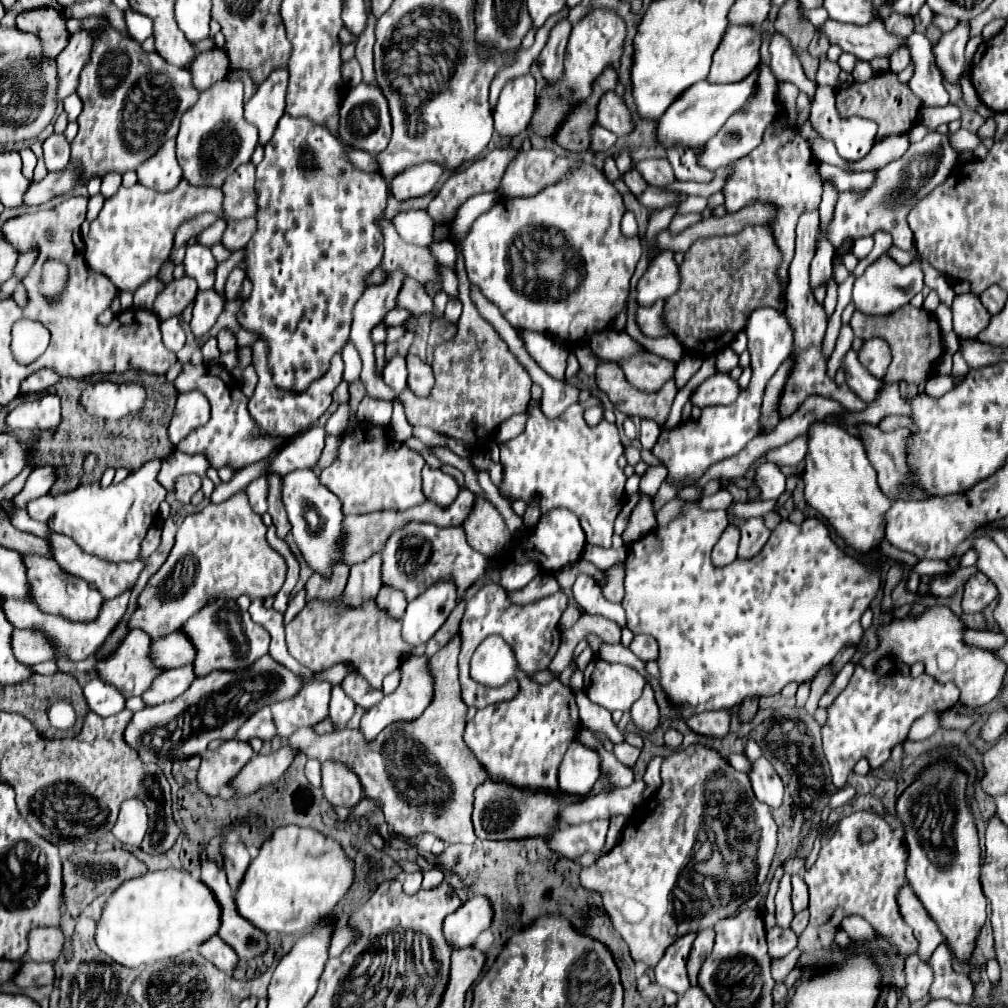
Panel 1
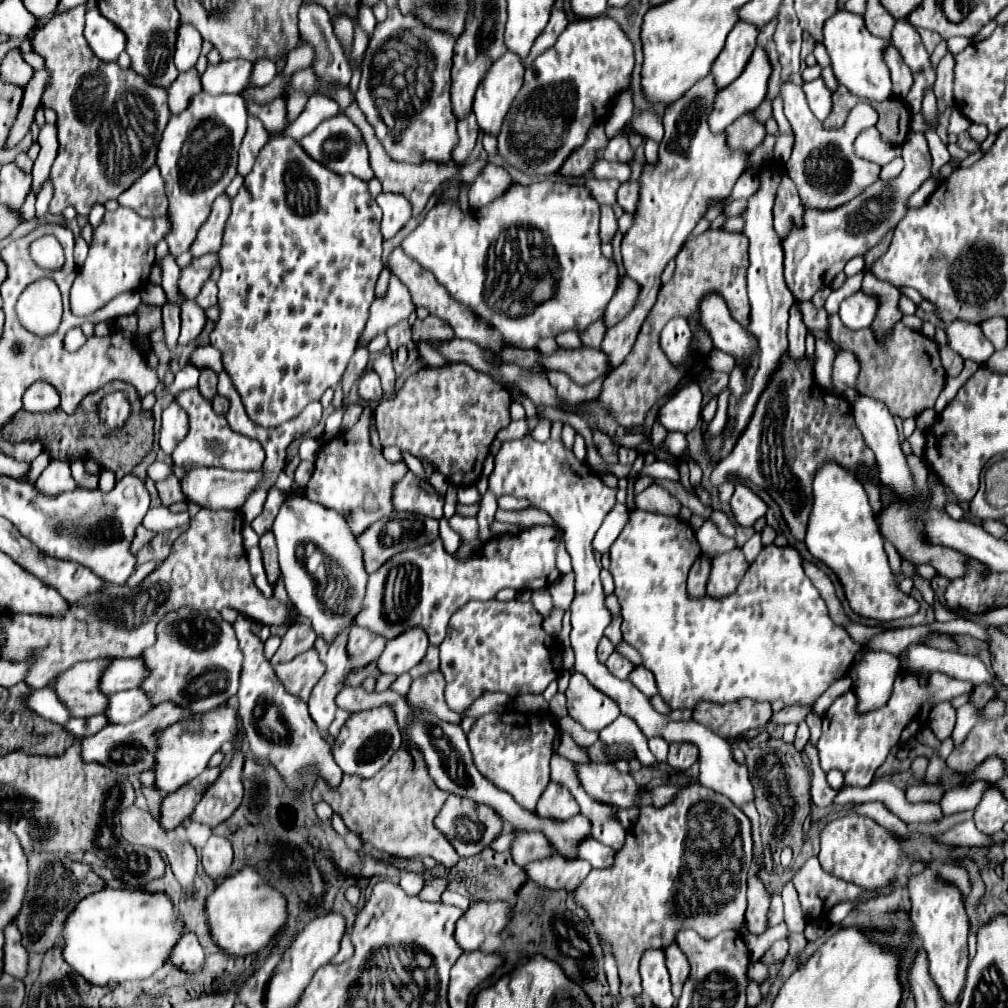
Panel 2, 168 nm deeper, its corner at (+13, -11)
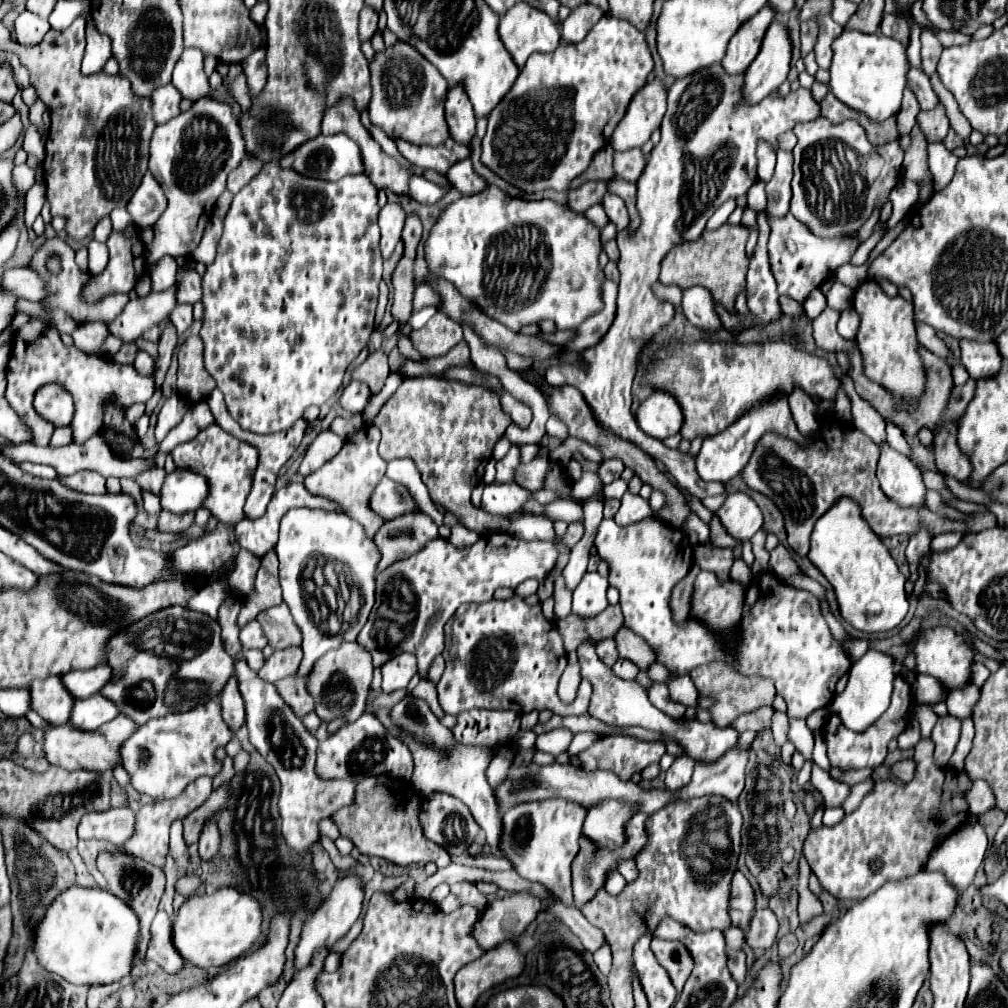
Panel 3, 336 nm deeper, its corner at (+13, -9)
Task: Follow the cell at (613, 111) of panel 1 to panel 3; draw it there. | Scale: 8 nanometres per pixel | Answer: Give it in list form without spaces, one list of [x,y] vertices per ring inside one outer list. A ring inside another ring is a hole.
[[[627,150],[625,154],[615,154],[615,172],[619,178],[627,180],[627,182],[637,182],[637,178],[643,174],[647,164],[647,158],[643,156],[643,152],[637,150]]]

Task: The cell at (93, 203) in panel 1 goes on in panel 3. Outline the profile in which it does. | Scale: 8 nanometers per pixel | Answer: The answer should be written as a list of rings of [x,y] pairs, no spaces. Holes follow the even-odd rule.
[[[91,240],[87,248],[89,248],[89,274],[101,274],[109,262],[107,246],[97,240]]]

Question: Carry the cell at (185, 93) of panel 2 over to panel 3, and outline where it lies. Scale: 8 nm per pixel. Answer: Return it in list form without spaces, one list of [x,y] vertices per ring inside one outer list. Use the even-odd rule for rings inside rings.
[[[165,84],[151,94],[151,104],[153,104],[155,124],[165,124],[179,114],[181,94],[177,94],[177,90],[173,90],[171,84]]]

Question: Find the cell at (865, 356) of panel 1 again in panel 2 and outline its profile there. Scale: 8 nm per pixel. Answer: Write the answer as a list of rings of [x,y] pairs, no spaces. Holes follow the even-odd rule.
[[[841,350],[833,362],[833,392],[843,394],[845,388],[855,388],[859,370],[861,364],[857,356],[849,350]]]

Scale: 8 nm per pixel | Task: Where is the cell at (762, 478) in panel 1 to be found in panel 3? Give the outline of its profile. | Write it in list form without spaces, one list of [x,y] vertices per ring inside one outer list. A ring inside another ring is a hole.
[[[743,492],[729,494],[715,514],[719,516],[727,534],[741,542],[749,540],[763,524],[759,506]]]

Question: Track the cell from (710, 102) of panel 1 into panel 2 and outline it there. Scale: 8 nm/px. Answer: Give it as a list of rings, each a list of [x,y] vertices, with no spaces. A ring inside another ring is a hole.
[[[755,48],[749,58],[743,74],[731,82],[727,88],[719,90],[709,112],[709,128],[711,132],[723,132],[737,116],[747,110],[757,108],[767,94],[767,80],[771,74],[771,64],[763,48]]]

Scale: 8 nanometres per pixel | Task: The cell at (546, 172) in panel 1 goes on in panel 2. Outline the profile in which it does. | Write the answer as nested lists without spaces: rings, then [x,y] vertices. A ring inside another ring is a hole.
[[[487,164],[481,176],[475,182],[471,182],[469,206],[471,208],[489,206],[493,200],[501,198],[511,186],[513,186],[513,178],[505,168]]]

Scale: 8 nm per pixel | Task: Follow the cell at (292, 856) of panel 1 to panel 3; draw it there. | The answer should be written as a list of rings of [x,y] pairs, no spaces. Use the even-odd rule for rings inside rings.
[[[221,888],[213,894],[191,896],[181,906],[171,940],[185,964],[197,968],[219,968],[245,954],[261,934],[261,906],[249,894],[241,894],[237,888]]]

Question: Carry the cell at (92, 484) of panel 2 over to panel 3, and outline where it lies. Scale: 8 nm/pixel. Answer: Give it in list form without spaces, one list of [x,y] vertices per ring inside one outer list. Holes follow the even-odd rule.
[[[99,432],[95,434],[93,438],[89,438],[89,442],[85,444],[69,444],[69,446],[63,446],[63,448],[51,448],[51,446],[5,446],[1,448],[5,450],[5,454],[9,454],[9,458],[13,458],[15,462],[37,462],[37,464],[47,464],[47,466],[53,466],[59,474],[77,474],[81,470],[95,470],[99,472],[101,476],[109,478],[109,476],[127,476],[127,478],[135,478],[139,472],[149,470],[155,464],[155,460],[115,460],[109,452],[109,446],[107,446],[107,440],[105,436]]]

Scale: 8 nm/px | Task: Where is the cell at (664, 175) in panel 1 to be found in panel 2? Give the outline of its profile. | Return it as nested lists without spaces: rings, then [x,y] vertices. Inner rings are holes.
[[[627,180],[625,184],[621,184],[619,192],[617,192],[617,202],[623,206],[625,212],[635,212],[637,202],[639,202],[639,180]]]

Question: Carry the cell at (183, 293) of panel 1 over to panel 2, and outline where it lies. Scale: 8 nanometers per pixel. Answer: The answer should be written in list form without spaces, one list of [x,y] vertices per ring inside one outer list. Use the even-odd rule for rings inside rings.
[[[163,304],[163,328],[165,328],[165,342],[169,348],[175,348],[179,336],[179,304]]]

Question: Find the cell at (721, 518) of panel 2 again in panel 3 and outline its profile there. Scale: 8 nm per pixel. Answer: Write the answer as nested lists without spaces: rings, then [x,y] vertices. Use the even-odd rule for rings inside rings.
[[[699,544],[693,552],[693,560],[701,570],[709,570],[713,574],[719,574],[721,578],[729,578],[729,570],[733,566],[733,552],[731,548],[705,548],[703,544]]]

